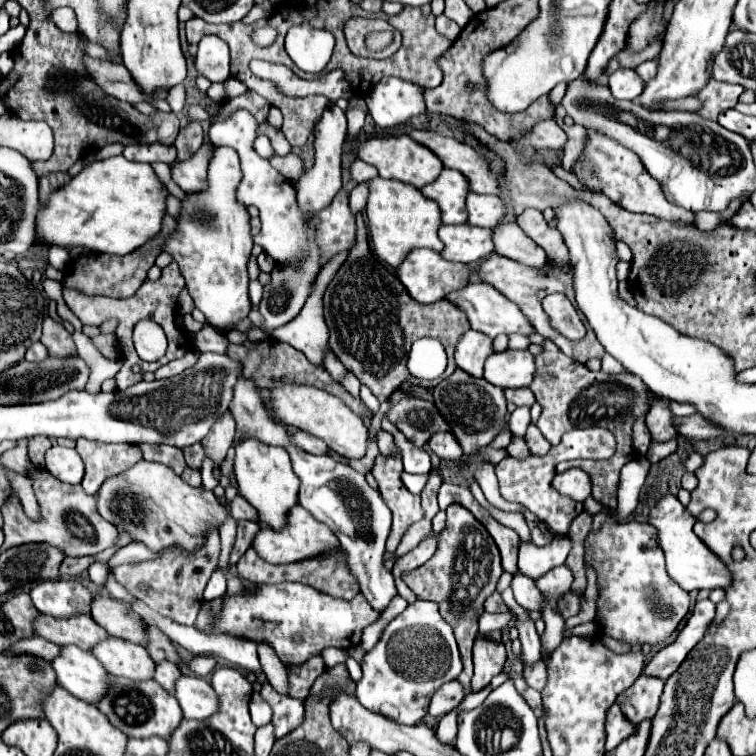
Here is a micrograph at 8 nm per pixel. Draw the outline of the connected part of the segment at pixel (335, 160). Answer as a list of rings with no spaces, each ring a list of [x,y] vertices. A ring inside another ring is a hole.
[[[330,105],[326,107],[326,111],[322,113],[322,117],[316,123],[316,161],[310,169],[306,169],[296,181],[296,201],[298,207],[302,209],[302,213],[312,215],[322,211],[326,205],[330,205],[330,201],[334,199],[334,195],[340,191],[342,187],[342,167],[340,167],[340,155],[342,155],[342,143],[346,139],[346,115],[338,105]]]

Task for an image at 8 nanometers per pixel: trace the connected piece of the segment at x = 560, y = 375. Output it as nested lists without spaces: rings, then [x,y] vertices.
[[[554,345],[554,369],[550,369],[550,365],[552,363],[536,363],[536,375],[534,375],[534,381],[530,385],[530,389],[536,395],[536,401],[542,405],[542,415],[536,423],[538,429],[542,431],[542,435],[552,445],[558,445],[560,437],[564,433],[568,433],[572,427],[578,427],[578,425],[594,427],[596,425],[596,427],[610,429],[616,435],[616,443],[618,443],[614,457],[608,461],[576,459],[576,461],[558,463],[556,471],[562,473],[570,467],[584,469],[592,479],[594,499],[606,507],[614,507],[620,469],[628,461],[636,459],[636,453],[632,449],[632,425],[634,425],[632,417],[646,415],[654,395],[650,393],[650,389],[646,389],[644,381],[640,377],[636,377],[634,373],[624,371],[624,373],[612,375],[606,371],[590,371],[586,365],[566,357],[556,345]]]

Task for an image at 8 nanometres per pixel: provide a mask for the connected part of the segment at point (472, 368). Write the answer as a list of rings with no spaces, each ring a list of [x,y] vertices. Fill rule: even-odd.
[[[468,329],[456,345],[454,357],[456,365],[474,377],[482,377],[482,367],[486,357],[492,353],[492,339],[484,333]]]

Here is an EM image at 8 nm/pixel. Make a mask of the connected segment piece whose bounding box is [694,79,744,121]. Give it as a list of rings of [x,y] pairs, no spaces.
[[[710,79],[704,89],[700,89],[696,99],[700,99],[702,107],[698,113],[709,120],[717,121],[719,114],[727,109],[734,108],[738,103],[738,97],[744,93],[742,85],[734,83],[722,83]]]

